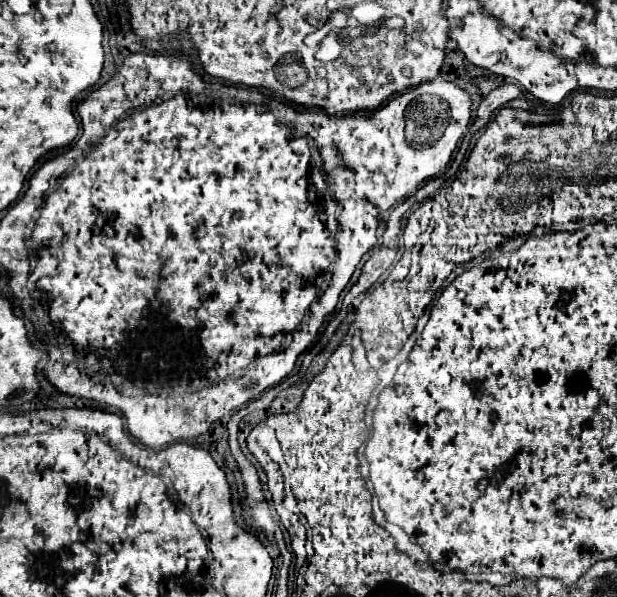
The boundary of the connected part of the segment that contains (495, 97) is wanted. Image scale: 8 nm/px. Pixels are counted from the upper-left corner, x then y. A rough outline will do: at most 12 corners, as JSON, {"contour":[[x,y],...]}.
{"contour":[[502,84],[482,100],[470,134],[484,128],[490,114],[520,98],[516,84]]}

